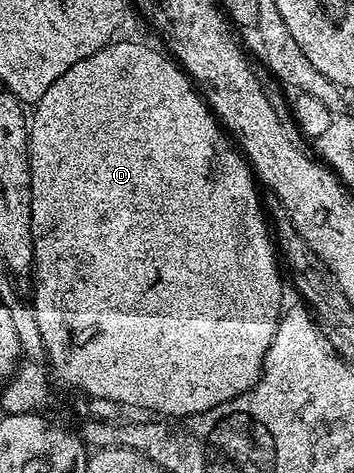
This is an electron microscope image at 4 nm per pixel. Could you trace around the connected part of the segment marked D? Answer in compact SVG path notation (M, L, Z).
M114 40L99 52L79 60L43 96L35 103L34 112L31 114L29 127L29 191L31 192L31 236L33 237L33 298L31 305L35 312L35 320L39 320L39 332L43 332L43 344L47 348L49 357L48 365L53 366L52 373L61 377L61 382L66 387L73 387L73 378L81 378L82 395L88 397L103 397L106 400L117 402L118 407L138 406L141 410L158 410L158 415L172 416L180 420L190 418L192 414L202 414L243 392L247 392L257 382L257 377L261 374L261 366L265 362L265 353L271 344L271 340L277 331L277 321L281 319L281 270L277 267L277 254L273 251L273 242L269 239L269 226L265 223L265 214L261 211L261 198L257 195L259 191L255 175L246 159L235 149L234 143L227 137L226 131L220 122L217 121L214 113L209 108L209 103L201 97L198 89L193 83L185 86L185 81L190 77L181 69L180 65L168 53L160 49L152 50L149 46L144 46L141 42L120 42Z

